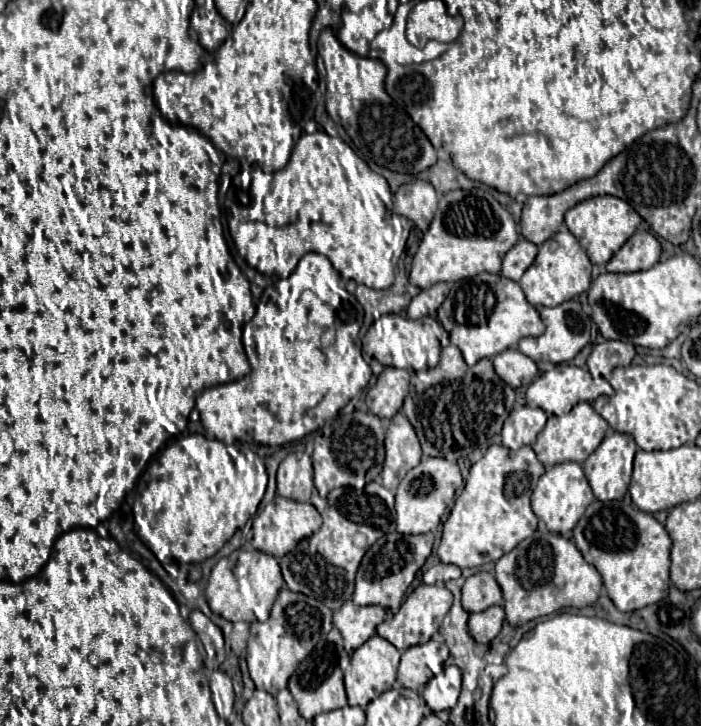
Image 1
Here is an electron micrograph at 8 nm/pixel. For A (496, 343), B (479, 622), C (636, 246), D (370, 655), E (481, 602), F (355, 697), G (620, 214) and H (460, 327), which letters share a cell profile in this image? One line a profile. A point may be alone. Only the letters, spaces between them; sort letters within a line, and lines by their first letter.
A H
B
C
D F
E
G

